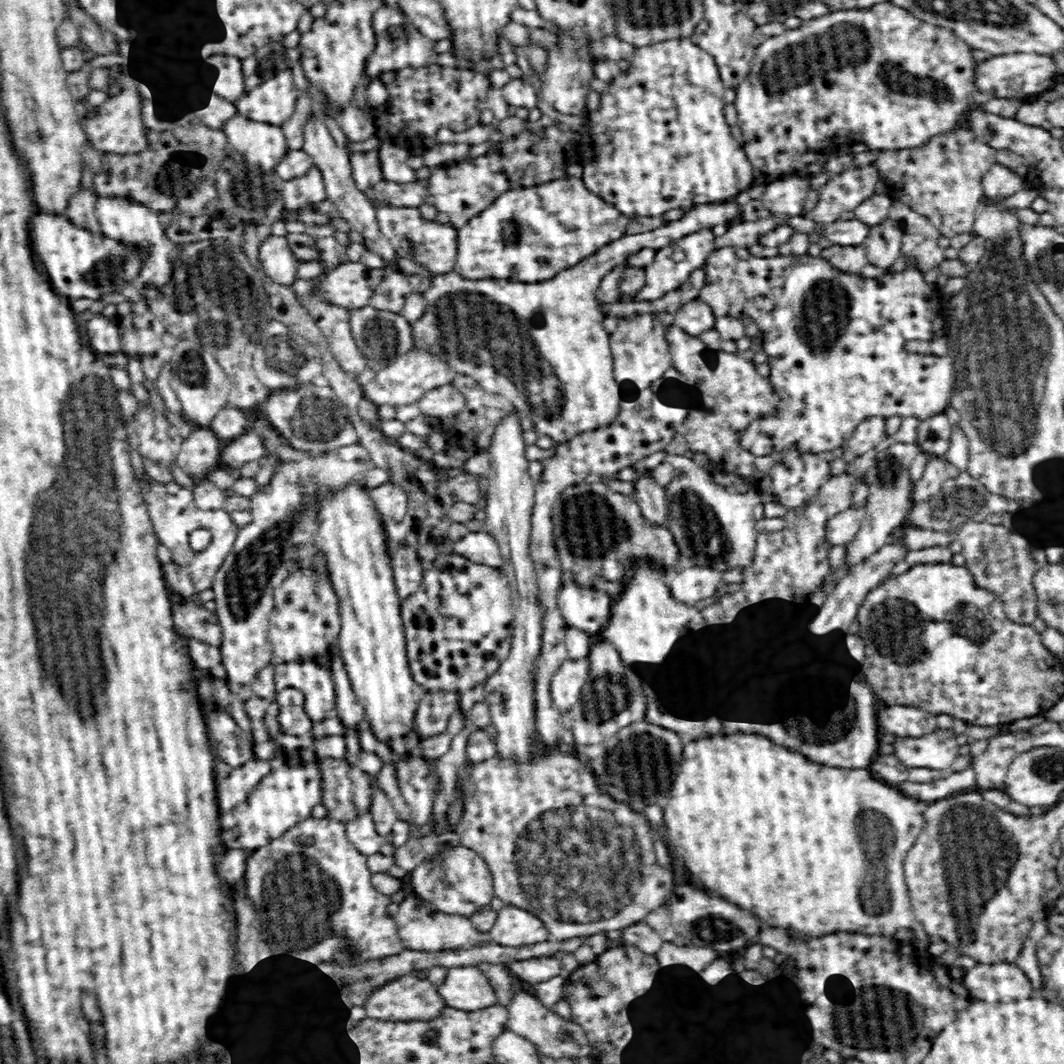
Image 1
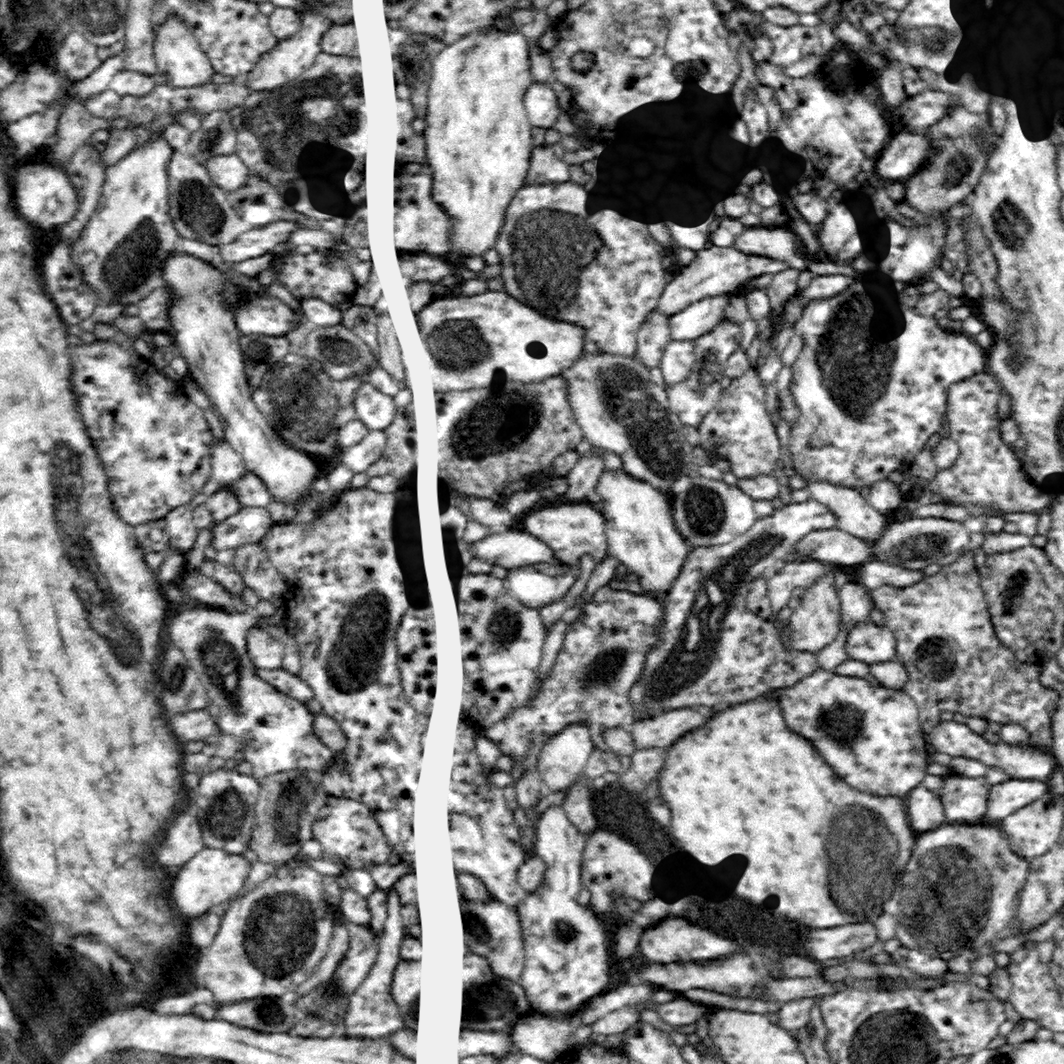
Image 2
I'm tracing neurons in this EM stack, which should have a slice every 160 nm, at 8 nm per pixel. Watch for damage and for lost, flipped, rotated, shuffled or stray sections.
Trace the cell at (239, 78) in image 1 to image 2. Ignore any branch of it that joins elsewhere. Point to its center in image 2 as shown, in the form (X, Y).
(178, 54)

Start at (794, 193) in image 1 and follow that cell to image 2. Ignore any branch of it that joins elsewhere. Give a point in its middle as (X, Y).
(780, 244)

